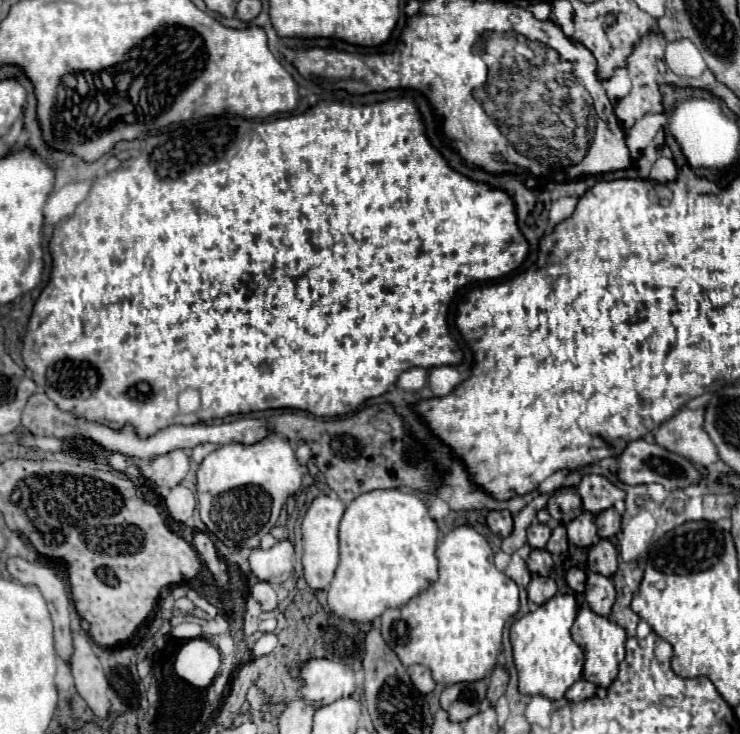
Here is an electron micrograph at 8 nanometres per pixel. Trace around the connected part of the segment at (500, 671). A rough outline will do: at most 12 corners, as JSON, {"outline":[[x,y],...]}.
{"outline":[[497,665],[489,677],[491,705],[505,693],[509,671]]}

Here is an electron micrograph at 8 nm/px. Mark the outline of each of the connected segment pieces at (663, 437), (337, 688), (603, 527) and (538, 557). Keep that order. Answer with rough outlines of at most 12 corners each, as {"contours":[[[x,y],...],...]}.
{"contours":[[[683,407],[655,439],[697,467],[719,461],[705,409]],[[311,659],[301,695],[327,705],[355,693],[341,661]],[[615,507],[597,515],[599,537],[613,539],[621,529]],[[533,549],[527,569],[547,577],[553,567],[551,553]]]}

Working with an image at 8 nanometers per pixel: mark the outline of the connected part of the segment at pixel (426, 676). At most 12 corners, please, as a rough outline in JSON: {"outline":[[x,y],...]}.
{"outline":[[423,665],[407,671],[423,695],[435,689],[431,671]]}

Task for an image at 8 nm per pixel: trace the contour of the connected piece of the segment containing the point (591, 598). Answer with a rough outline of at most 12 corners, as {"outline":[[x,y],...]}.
{"outline":[[589,573],[585,599],[607,617],[615,603],[611,577]]}

